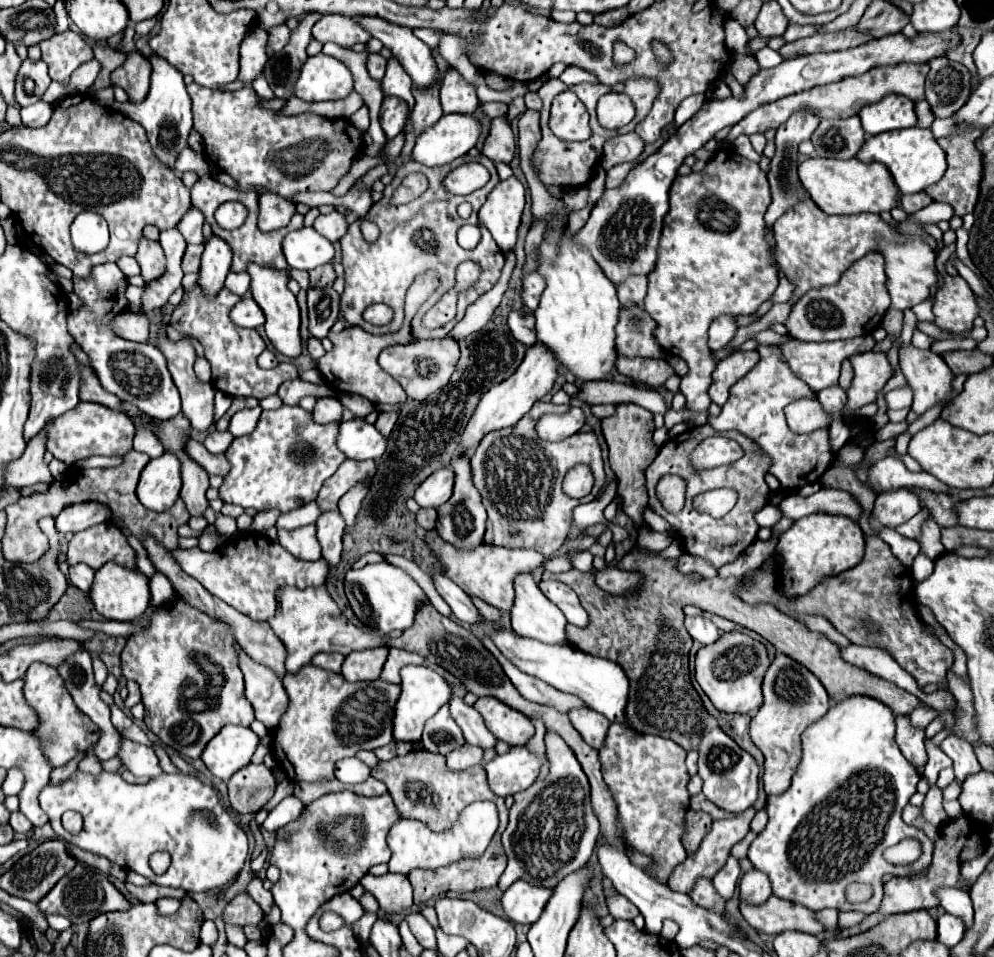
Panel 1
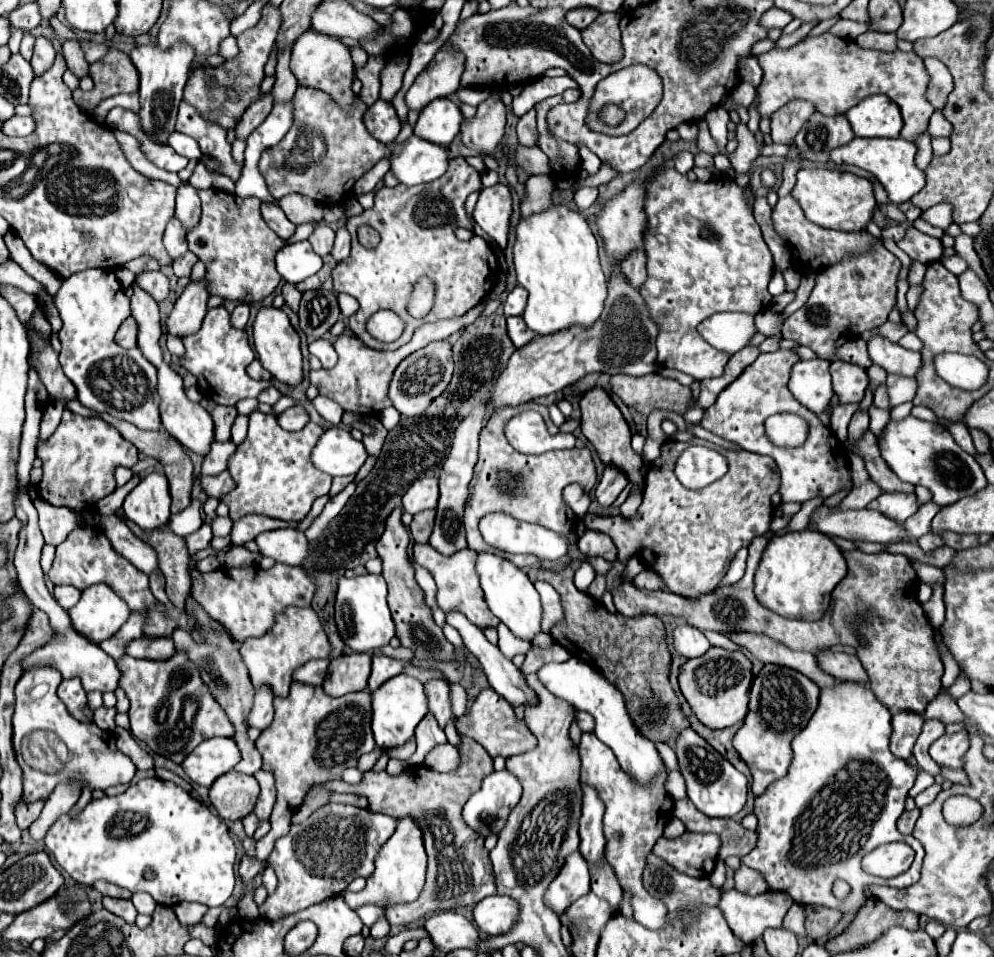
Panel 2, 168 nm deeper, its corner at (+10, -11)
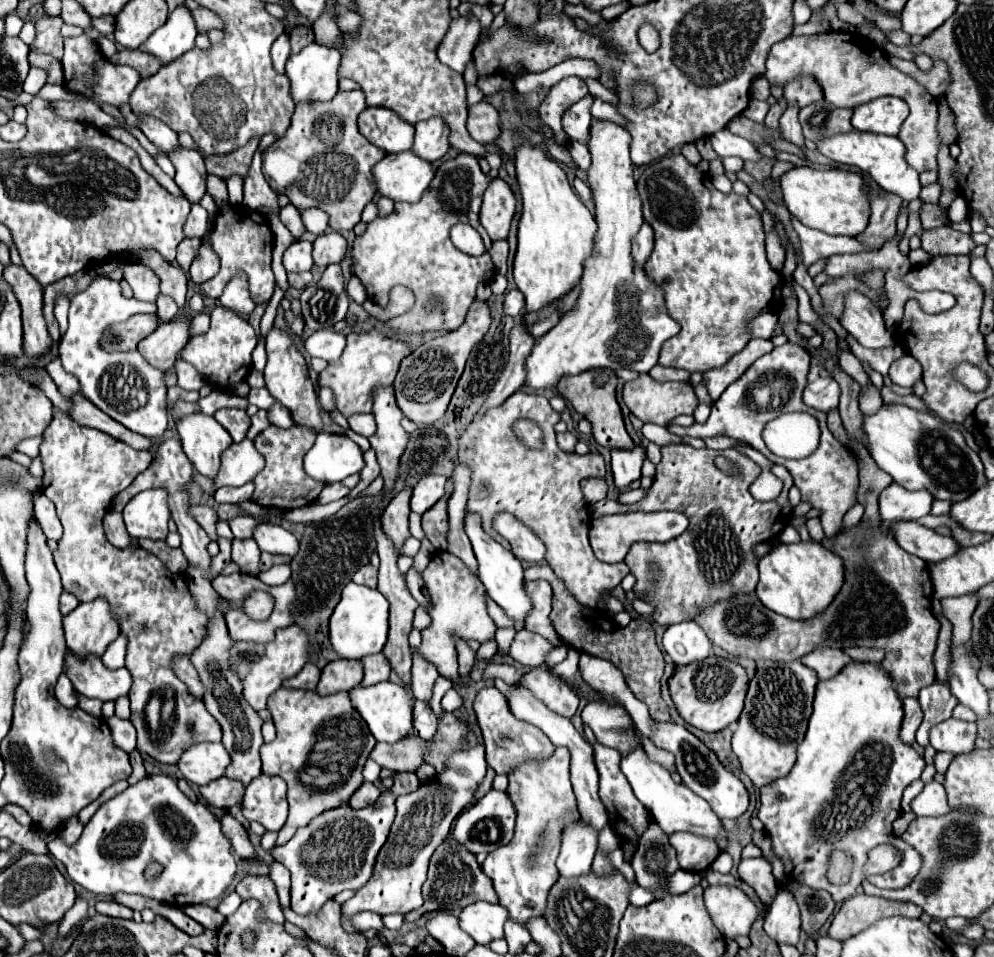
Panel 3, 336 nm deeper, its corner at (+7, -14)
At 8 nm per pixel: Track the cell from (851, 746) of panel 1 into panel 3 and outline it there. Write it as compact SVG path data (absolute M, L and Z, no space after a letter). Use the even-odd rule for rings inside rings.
M851 662L849 668L843 668L839 676L833 676L831 680L821 680L817 684L815 692L815 702L813 702L813 716L809 718L809 728L803 738L803 742L797 748L797 762L793 770L763 786L761 788L761 808L759 808L759 820L763 822L771 844L773 844L773 854L783 862L783 872L789 876L789 870L795 880L801 884L813 888L813 890L827 890L831 892L835 902L843 902L851 896L855 896L857 888L861 886L863 874L861 868L867 860L867 852L879 844L893 844L901 850L903 860L901 864L887 874L881 876L871 876L871 884L879 888L905 888L913 882L917 872L921 870L923 858L921 854L911 848L905 840L893 834L893 822L901 814L901 796L903 790L919 780L925 762L923 758L907 744L899 740L899 728L901 728L901 718L903 718L903 708L901 708L899 696L895 696L893 680L883 672L881 666L875 664L857 664ZM835 850L843 850L847 856L853 858L853 870L851 870L851 880L843 886L833 886L827 880L827 868L829 868L829 858Z

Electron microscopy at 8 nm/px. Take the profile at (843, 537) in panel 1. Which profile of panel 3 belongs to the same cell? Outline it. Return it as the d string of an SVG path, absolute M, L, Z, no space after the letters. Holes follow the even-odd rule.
M795 542L779 544L759 560L759 584L755 594L765 608L783 614L791 620L807 620L821 614L833 602L843 586L845 568L843 560L827 550L821 542Z

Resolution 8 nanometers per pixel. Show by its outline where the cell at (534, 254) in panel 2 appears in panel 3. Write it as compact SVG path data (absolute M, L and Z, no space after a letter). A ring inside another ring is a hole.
M519 146L515 150L517 182L521 186L523 212L519 220L519 244L513 262L517 288L523 292L527 312L535 314L567 296L581 280L585 260L593 256L597 222L567 182L565 172L541 146Z

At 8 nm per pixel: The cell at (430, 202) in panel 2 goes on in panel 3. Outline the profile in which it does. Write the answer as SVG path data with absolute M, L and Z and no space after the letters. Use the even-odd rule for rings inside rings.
M459 154L453 160L445 160L415 204L395 202L395 210L389 216L379 216L367 224L365 234L353 242L353 276L357 276L367 292L367 298L385 308L389 302L389 290L403 284L413 290L415 306L403 316L383 322L385 328L395 334L421 334L435 330L455 330L463 324L467 310L475 300L479 284L491 282L495 276L495 264L489 256L491 238L481 228L479 210L481 196L489 186L487 174L481 172L477 158ZM459 224L471 224L485 242L485 254L469 256L453 246L449 230Z

